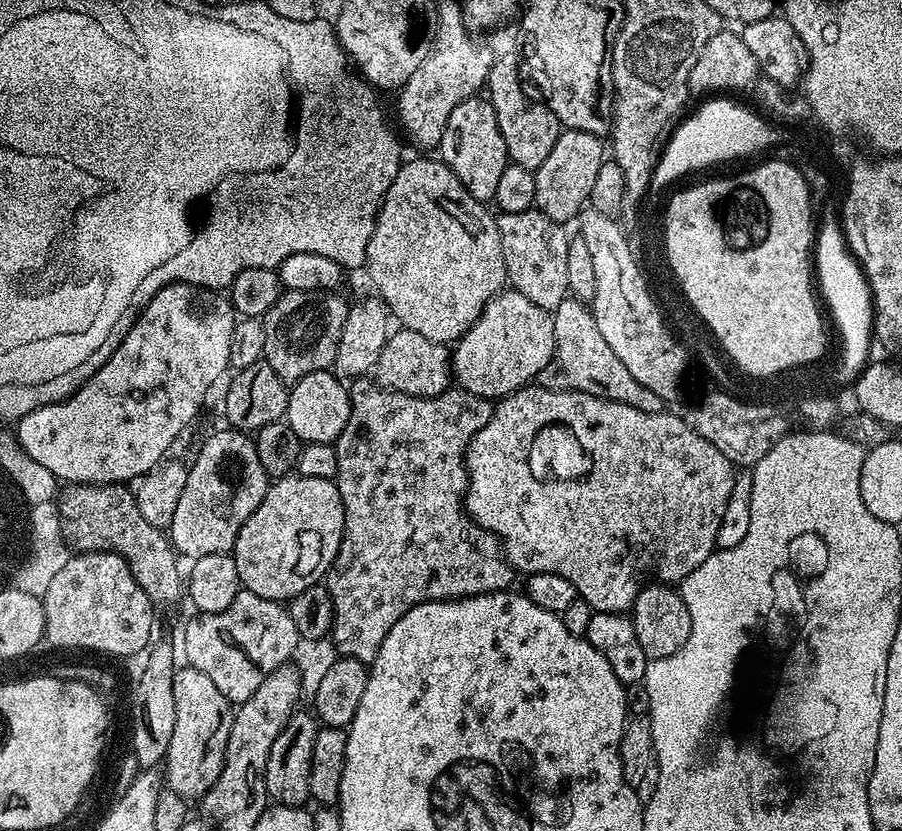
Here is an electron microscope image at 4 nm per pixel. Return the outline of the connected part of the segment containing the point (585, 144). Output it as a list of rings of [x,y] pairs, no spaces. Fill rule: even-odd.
[[[573,128],[561,131],[546,162],[542,162],[542,166],[534,170],[535,207],[542,214],[546,214],[546,218],[559,224],[567,225],[568,220],[575,221],[592,199],[594,178],[598,178],[598,170],[602,170],[605,159],[606,144],[601,137]]]

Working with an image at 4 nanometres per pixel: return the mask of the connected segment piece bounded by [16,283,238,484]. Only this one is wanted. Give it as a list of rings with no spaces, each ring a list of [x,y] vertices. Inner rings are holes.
[[[172,283],[165,286],[164,289],[158,290],[152,299],[145,304],[143,312],[133,322],[129,331],[121,335],[120,344],[110,354],[109,360],[80,389],[72,396],[66,397],[65,400],[58,401],[56,404],[44,405],[18,420],[16,425],[19,429],[22,450],[26,450],[26,454],[30,454],[34,458],[34,462],[42,462],[42,466],[46,466],[46,470],[53,472],[57,481],[60,482],[124,484],[125,482],[135,481],[143,476],[145,472],[149,472],[156,467],[169,455],[168,447],[179,438],[180,431],[199,414],[200,407],[203,406],[204,399],[208,396],[208,391],[216,384],[216,379],[224,371],[229,371],[230,338],[234,334],[234,326],[238,316],[231,303],[225,297],[223,300],[220,296],[223,295],[211,288],[201,288],[198,285],[185,283]]]

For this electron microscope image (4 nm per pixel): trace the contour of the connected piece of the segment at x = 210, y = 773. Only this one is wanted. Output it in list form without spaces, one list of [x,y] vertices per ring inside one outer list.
[[[191,666],[177,667],[174,674],[174,702],[176,721],[174,734],[170,734],[170,746],[166,758],[166,770],[172,771],[167,787],[185,798],[202,798],[218,782],[226,758],[226,742],[230,742],[230,726],[234,704],[202,674]]]

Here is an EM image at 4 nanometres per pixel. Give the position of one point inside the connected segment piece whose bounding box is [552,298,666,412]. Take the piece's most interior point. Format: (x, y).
(586, 363)

